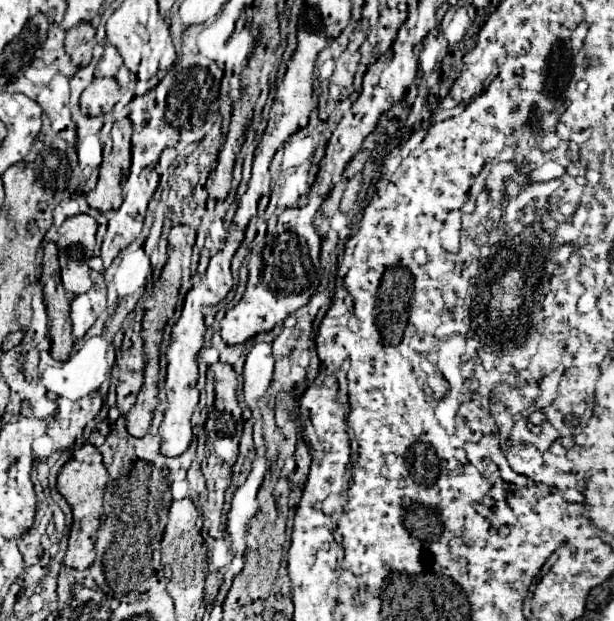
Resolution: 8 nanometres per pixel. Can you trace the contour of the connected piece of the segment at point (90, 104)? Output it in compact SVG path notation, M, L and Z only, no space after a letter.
M94 79L80 97L80 107L86 115L102 115L112 111L124 89L116 79Z

